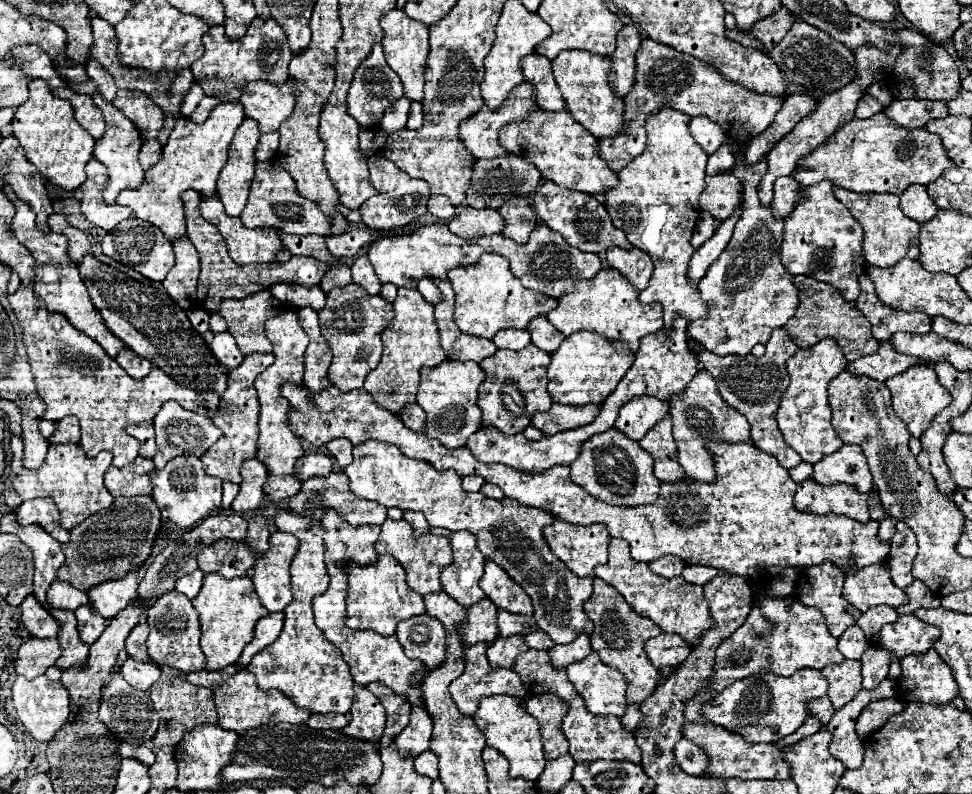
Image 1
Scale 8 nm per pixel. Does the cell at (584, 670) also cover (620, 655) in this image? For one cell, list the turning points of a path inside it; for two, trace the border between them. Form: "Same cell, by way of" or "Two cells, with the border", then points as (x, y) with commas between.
Two cells, with the border (593, 651), (598, 653), (599, 659), (604, 664), (617, 668), (626, 677), (627, 708), (621, 719)

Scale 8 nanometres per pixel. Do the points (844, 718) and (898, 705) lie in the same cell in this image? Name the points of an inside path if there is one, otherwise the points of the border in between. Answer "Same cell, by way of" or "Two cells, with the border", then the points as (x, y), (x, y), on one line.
Two cells, with the border (863, 741), (858, 738), (855, 729), (856, 720), (862, 713), (862, 710), (874, 700), (893, 698), (895, 696)

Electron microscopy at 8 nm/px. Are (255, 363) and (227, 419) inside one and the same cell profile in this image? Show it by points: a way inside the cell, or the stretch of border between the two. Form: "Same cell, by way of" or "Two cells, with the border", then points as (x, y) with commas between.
Same cell, by way of (228, 404)

